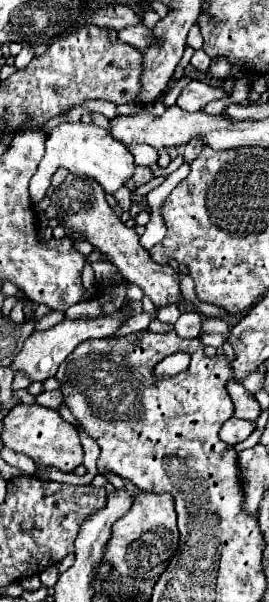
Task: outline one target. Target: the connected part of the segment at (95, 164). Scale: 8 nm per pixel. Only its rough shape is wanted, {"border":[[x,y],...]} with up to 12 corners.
{"border":[[94,123],[48,133],[30,199],[44,199],[60,165],[94,177],[106,193],[124,187],[134,155]]}

